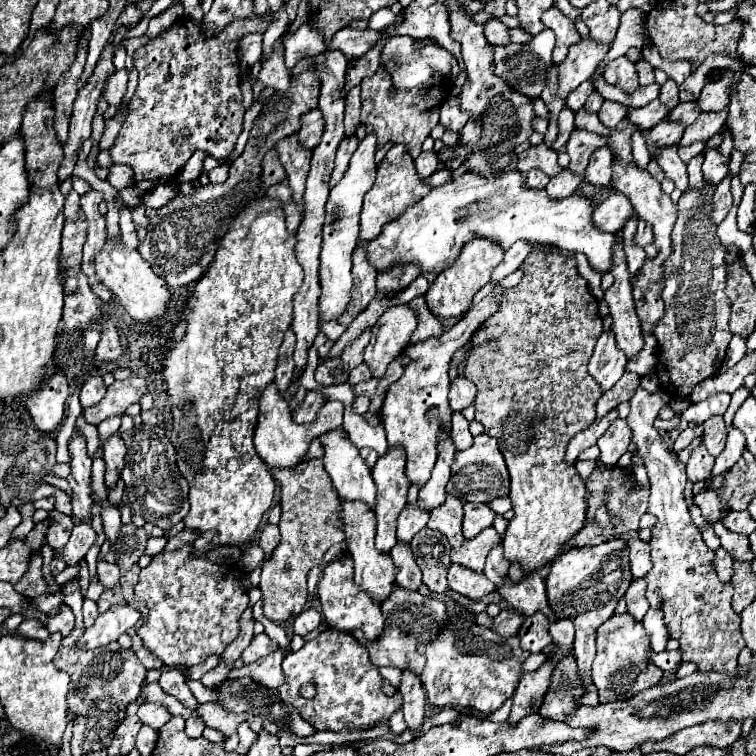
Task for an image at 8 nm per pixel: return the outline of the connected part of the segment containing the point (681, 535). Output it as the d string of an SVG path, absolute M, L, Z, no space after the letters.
M642 388L630 400L630 414L626 418L632 440L638 446L638 454L646 462L646 470L650 476L650 506L648 512L658 518L658 524L652 528L652 570L646 576L648 590L646 598L650 606L660 608L664 612L664 620L670 628L670 636L680 640L680 650L684 660L692 660L698 664L698 670L720 670L726 674L734 674L738 666L738 654L746 646L740 632L740 614L736 614L730 606L732 602L732 586L720 582L716 570L712 566L712 554L700 530L694 526L686 500L686 466L672 452L672 446L664 436L654 430L654 420L670 402L668 392L646 392Z

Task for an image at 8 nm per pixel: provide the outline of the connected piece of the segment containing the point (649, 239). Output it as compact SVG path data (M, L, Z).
M644 220L638 222L638 232L636 232L636 244L638 246L646 246L646 244L652 244L654 242L654 232L652 232L652 226Z

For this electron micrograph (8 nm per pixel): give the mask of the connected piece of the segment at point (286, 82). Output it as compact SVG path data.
M282 40L274 42L272 52L262 58L262 70L258 74L258 80L264 86L274 88L274 92L282 92L290 86L290 70L284 66L284 44Z

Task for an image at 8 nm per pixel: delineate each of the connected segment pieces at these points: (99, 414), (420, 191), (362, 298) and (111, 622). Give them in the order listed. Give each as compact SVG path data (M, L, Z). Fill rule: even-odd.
M132 374L130 378L122 380L122 382L114 382L112 386L108 386L108 392L104 396L104 400L100 400L96 406L84 410L84 418L88 424L100 424L102 420L110 418L110 416L118 416L124 414L124 410L130 404L140 402L140 398L148 392L148 384L144 378Z
M394 144L388 150L382 164L378 166L376 182L364 198L364 208L362 208L362 214L360 214L360 240L362 242L374 240L382 232L382 226L392 222L400 214L404 214L412 204L422 200L430 190L432 190L432 186L418 178L416 168L414 168L414 160L408 154L406 146L404 144Z
M356 246L354 258L352 258L352 288L350 288L350 302L348 302L348 316L350 320L356 318L370 300L376 296L376 274L378 270L368 262L364 246Z
M112 606L108 612L100 614L96 622L86 628L86 632L78 640L78 648L100 648L110 642L116 642L120 634L128 632L140 620L140 612L132 606Z

